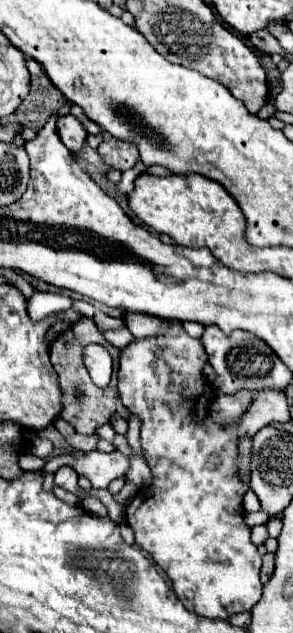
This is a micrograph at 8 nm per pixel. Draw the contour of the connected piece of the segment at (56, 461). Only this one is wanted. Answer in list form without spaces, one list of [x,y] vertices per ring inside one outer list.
[[[86,452],[82,456],[72,456],[72,454],[60,454],[50,458],[41,470],[42,475],[54,474],[60,467],[70,466],[80,476],[86,476],[94,488],[108,488],[108,484],[114,478],[120,478],[128,470],[128,458],[122,452]]]

